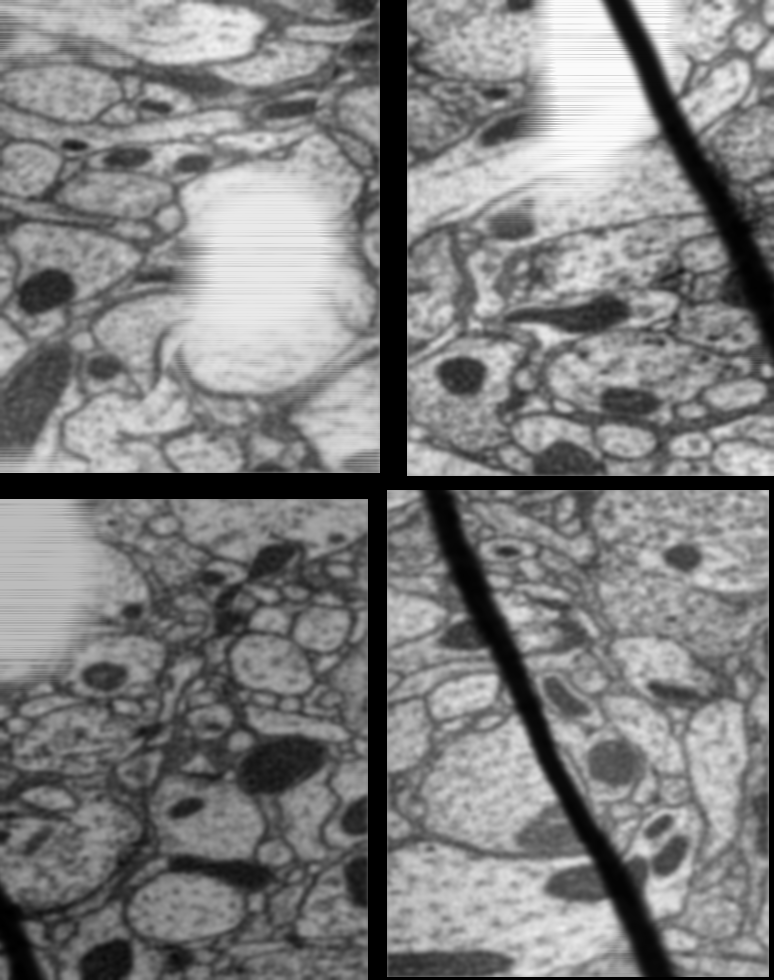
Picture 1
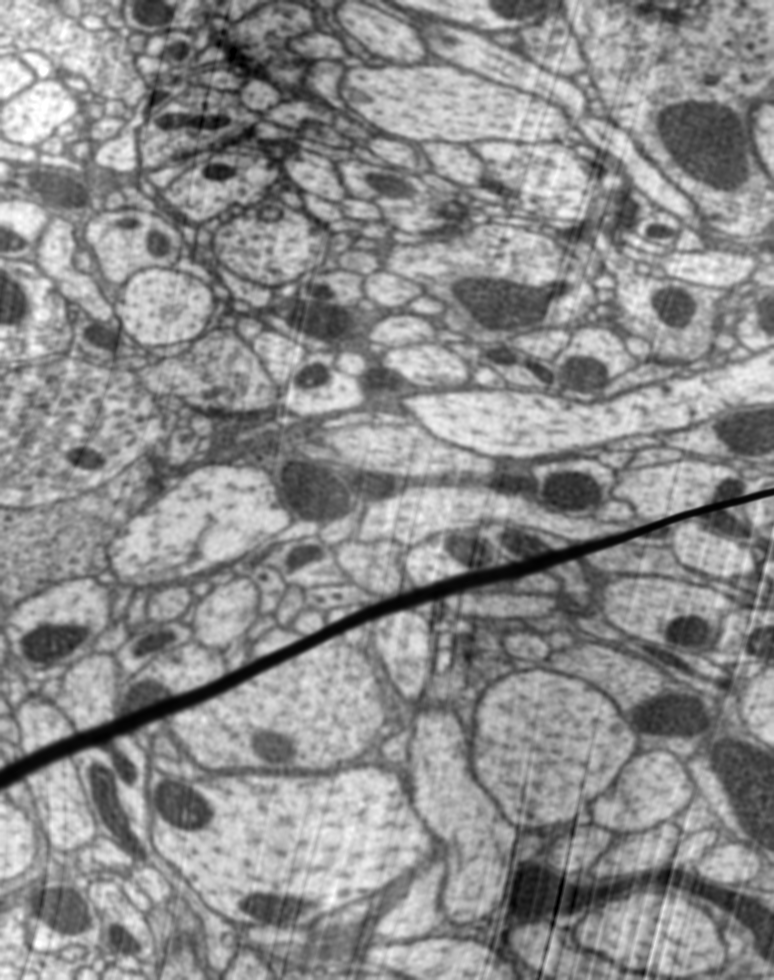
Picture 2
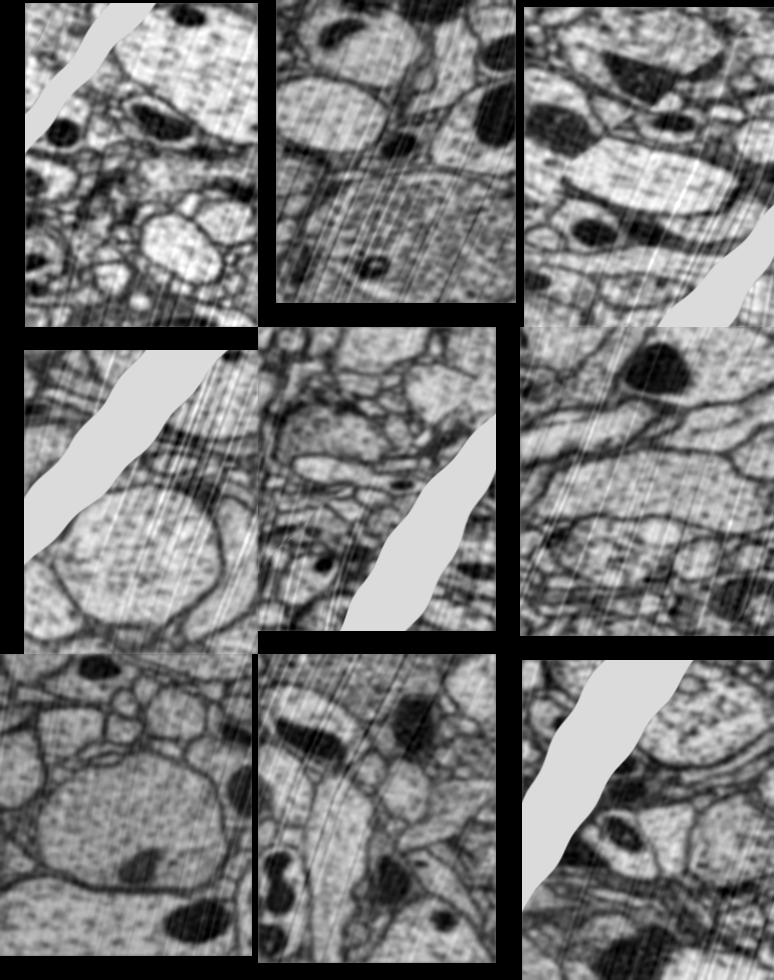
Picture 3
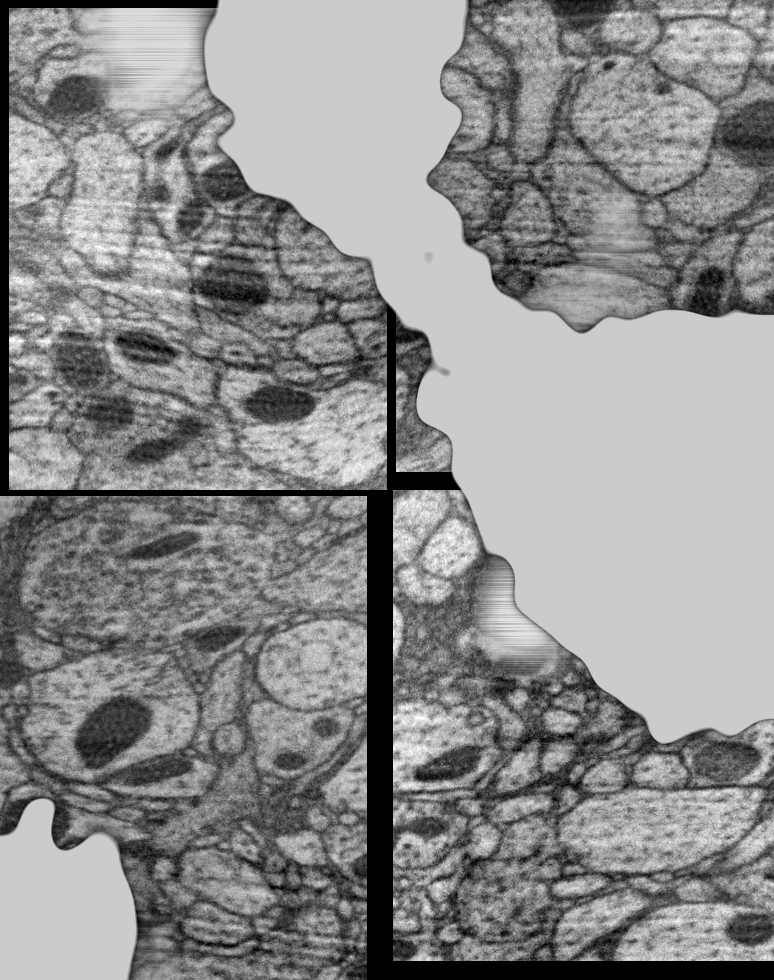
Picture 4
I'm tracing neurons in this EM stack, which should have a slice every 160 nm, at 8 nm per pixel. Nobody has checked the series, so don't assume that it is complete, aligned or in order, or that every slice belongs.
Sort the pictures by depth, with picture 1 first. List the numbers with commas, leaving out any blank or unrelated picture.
1, 3, 2, 4

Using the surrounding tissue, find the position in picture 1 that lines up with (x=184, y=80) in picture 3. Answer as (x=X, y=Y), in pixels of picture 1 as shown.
(x=242, y=541)

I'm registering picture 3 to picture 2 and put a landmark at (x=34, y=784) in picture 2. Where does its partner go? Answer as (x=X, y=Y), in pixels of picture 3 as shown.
(x=348, y=933)

